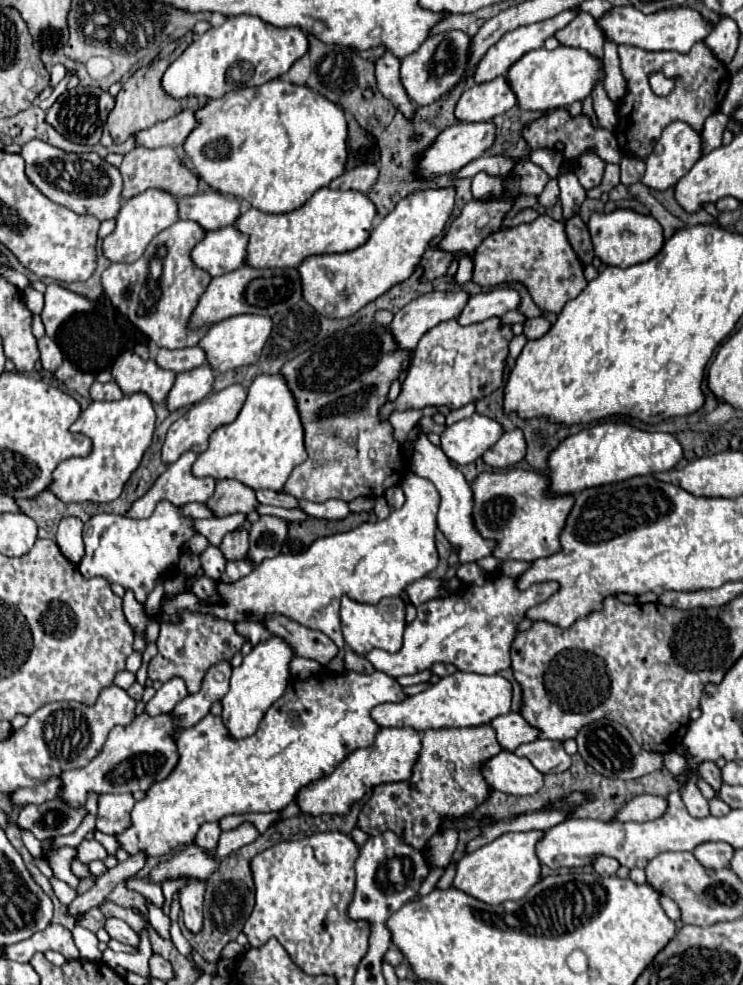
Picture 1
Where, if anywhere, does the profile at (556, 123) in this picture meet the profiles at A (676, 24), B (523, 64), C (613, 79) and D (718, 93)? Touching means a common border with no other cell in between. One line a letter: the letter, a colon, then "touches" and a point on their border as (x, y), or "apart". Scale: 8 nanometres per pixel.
A: apart
B: touches (555, 108)
C: apart
D: touches (617, 143)

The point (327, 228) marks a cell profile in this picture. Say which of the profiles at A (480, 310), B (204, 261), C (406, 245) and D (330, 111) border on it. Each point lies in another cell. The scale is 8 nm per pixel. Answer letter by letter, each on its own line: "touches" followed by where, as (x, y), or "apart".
A: apart
B: touches (247, 243)
C: touches (338, 252)
D: touches (292, 210)

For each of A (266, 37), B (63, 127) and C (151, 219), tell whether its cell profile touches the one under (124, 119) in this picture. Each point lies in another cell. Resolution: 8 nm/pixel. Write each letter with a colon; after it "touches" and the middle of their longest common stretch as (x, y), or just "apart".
A: touches (163, 88)
B: touches (109, 112)
C: apart

